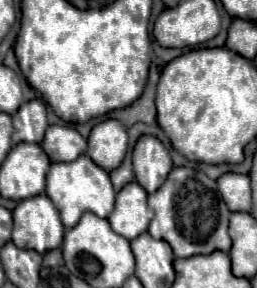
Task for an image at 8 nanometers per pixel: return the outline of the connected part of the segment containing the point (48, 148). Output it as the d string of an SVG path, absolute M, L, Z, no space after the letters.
M49 126L41 146L51 162L73 162L87 150L87 140L71 126Z

